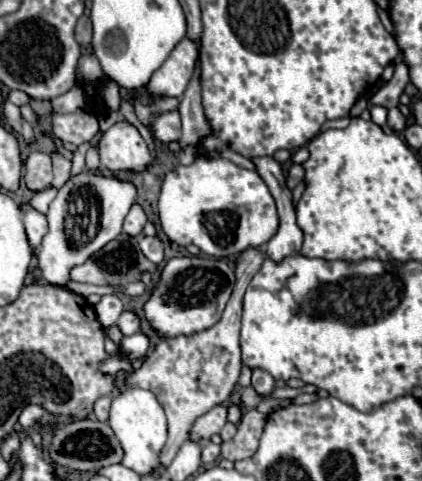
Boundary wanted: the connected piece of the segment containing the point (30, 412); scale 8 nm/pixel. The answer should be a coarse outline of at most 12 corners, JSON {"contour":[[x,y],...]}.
{"contour":[[28,404],[18,422],[24,430],[42,420],[44,408]]}

